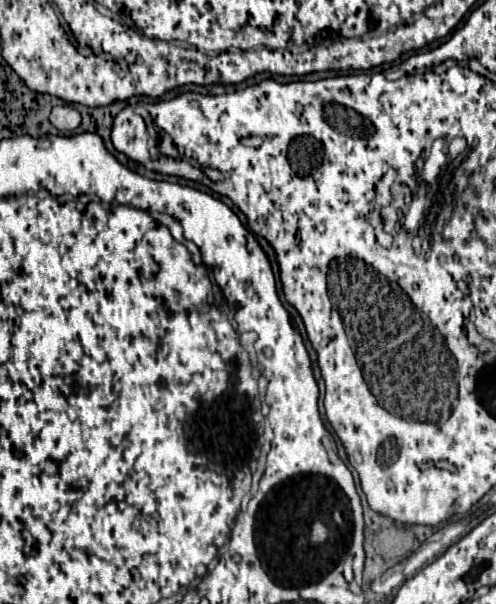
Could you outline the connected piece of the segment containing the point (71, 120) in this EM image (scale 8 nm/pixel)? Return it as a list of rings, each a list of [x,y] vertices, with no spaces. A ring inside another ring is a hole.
[[[57,105],[57,107],[53,107],[49,119],[51,119],[53,127],[57,127],[59,131],[73,131],[81,123],[79,111],[75,107],[71,107],[71,105]]]

